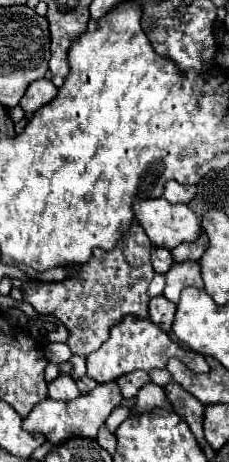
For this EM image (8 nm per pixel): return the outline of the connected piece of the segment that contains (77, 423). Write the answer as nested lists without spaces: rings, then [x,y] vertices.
[[[101,383],[91,393],[81,395],[73,401],[55,401],[55,399],[43,399],[33,407],[33,411],[23,419],[23,429],[29,433],[41,433],[47,437],[49,443],[61,445],[73,437],[89,437],[95,439],[97,431],[109,417],[109,413],[121,403],[121,393],[117,383]]]

